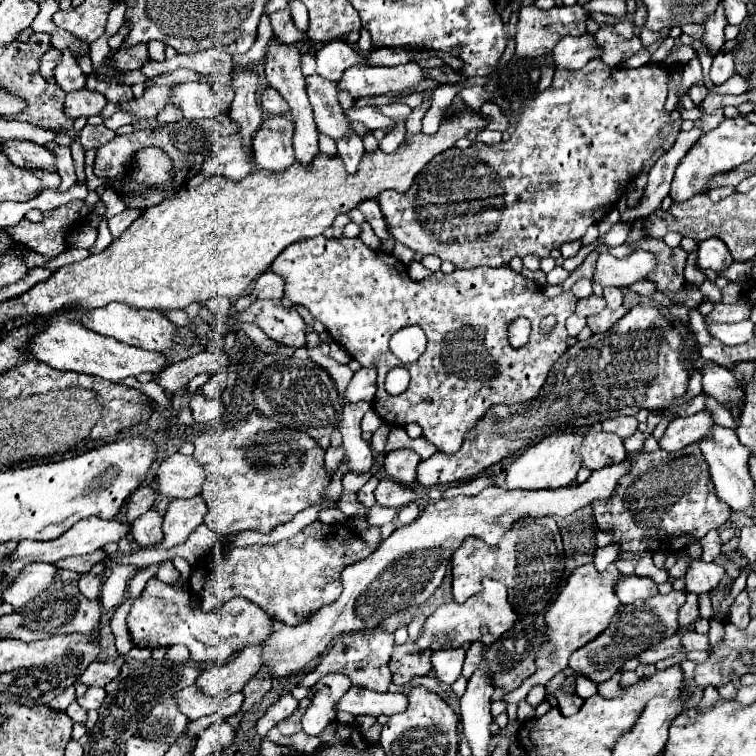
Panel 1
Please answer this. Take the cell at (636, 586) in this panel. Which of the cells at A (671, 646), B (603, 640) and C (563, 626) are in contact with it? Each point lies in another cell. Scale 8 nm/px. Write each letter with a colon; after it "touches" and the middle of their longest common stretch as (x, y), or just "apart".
A: apart
B: touches (639, 599)
C: touches (615, 591)

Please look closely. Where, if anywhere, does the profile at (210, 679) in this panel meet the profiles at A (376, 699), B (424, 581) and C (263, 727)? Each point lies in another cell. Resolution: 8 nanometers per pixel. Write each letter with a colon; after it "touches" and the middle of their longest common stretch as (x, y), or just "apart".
A: apart
B: touches (260, 659)
C: apart

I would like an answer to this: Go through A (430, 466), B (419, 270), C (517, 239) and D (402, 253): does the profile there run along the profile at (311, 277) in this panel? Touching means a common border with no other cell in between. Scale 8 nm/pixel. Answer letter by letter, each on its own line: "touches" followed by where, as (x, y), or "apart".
A: touches (505, 404)
B: touches (411, 278)
C: touches (481, 265)
D: touches (398, 259)

